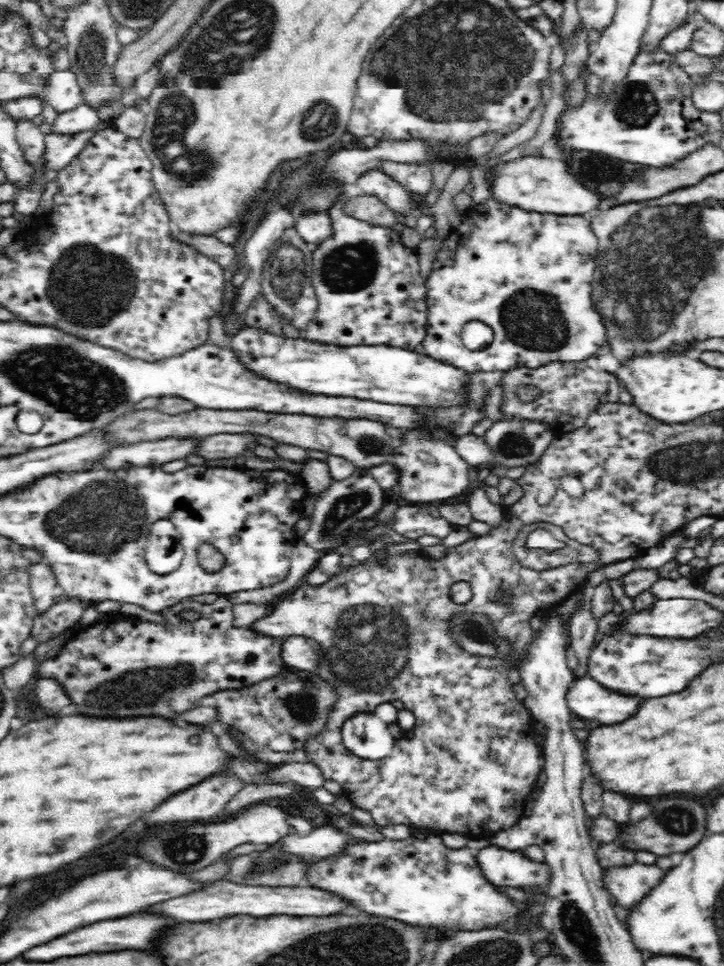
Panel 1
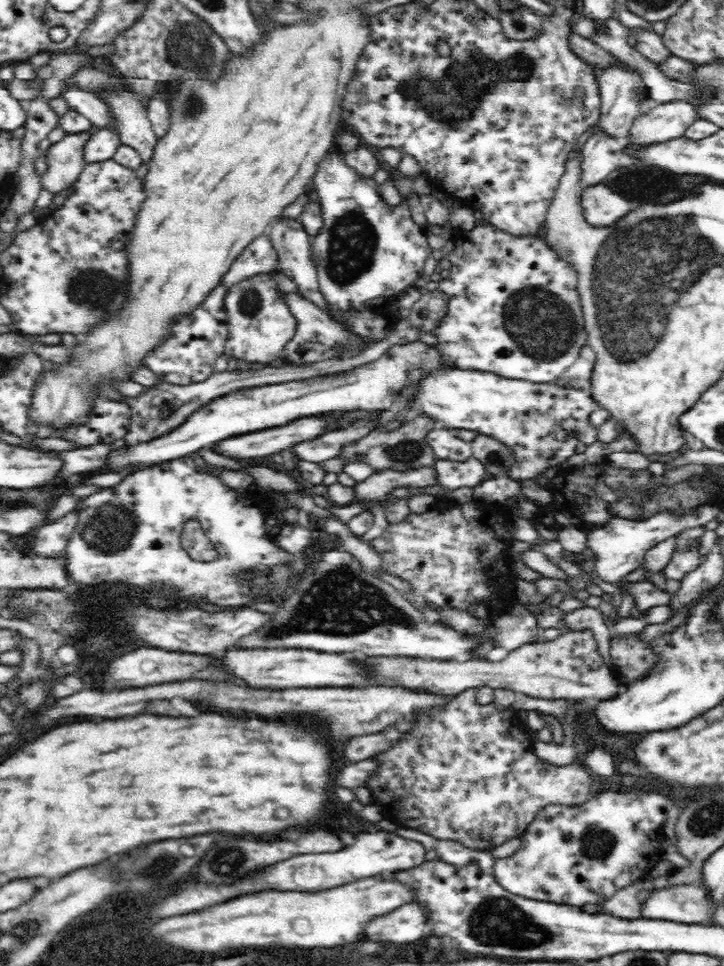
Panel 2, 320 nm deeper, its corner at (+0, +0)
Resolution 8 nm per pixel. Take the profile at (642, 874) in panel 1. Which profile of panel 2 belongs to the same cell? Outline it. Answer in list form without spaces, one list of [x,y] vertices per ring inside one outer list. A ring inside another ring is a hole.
[[[677,884],[650,890],[640,905],[642,918],[657,921],[704,924],[708,920],[708,898],[705,887]]]

